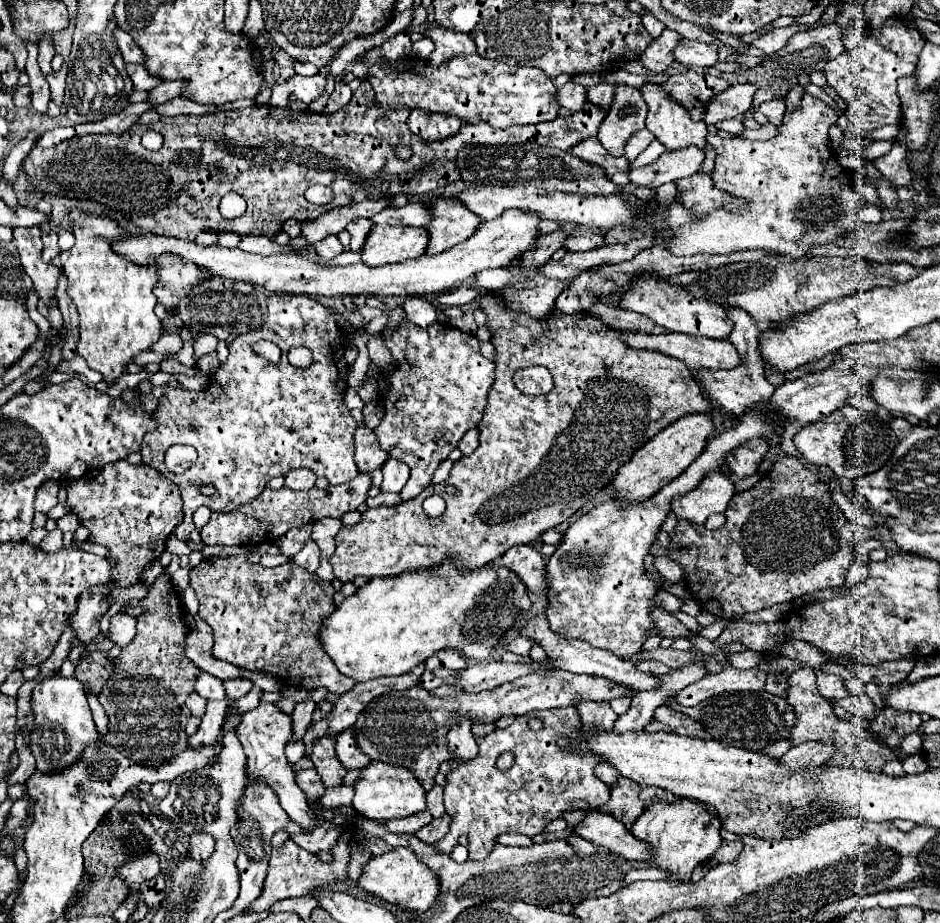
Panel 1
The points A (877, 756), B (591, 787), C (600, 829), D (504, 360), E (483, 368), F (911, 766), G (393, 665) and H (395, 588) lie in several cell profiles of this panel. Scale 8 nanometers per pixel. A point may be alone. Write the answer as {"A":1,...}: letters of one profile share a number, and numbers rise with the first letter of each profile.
{"A":1,"B":2,"C":3,"D":4,"E":5,"F":6,"G":7,"H":7}

